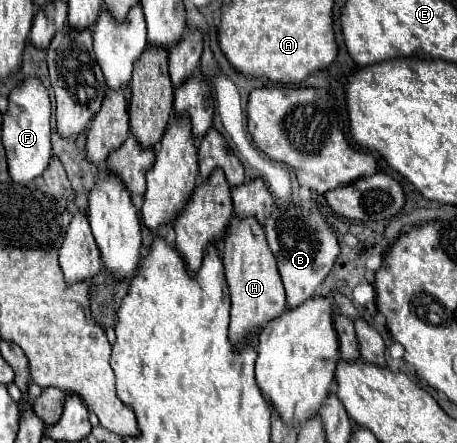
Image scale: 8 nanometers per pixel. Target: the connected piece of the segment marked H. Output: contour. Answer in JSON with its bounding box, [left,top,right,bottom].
[222,214,286,344]

